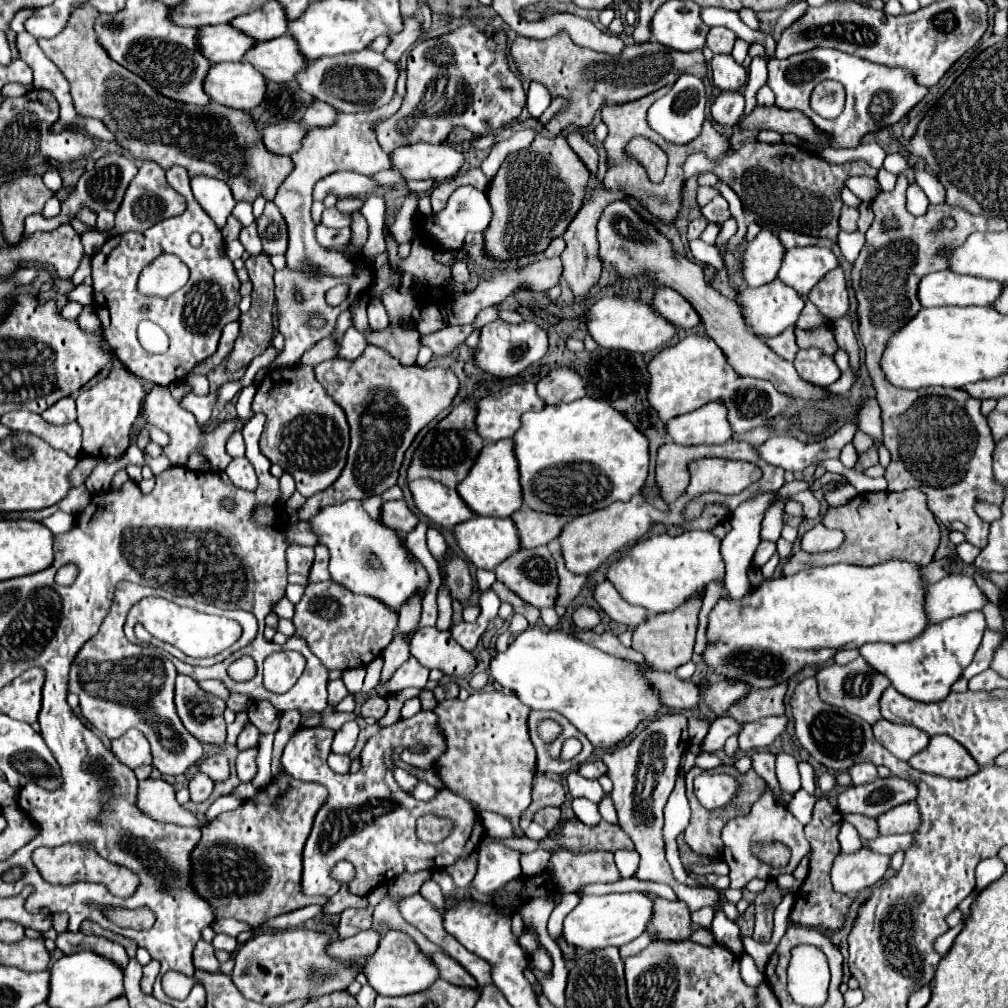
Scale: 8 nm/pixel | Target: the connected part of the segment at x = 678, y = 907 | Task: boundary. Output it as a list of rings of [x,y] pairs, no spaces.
[[[654,897],[652,919],[646,927],[654,941],[688,941],[692,935],[690,909],[684,901]]]

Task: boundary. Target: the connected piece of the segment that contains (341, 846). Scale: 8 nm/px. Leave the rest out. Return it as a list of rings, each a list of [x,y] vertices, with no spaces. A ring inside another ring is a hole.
[[[420,711],[410,719],[400,719],[374,735],[362,751],[362,769],[358,773],[338,775],[328,767],[327,758],[333,737],[334,731],[323,726],[304,727],[294,739],[288,741],[282,753],[282,765],[286,773],[290,773],[294,779],[314,781],[328,789],[328,801],[318,811],[312,833],[304,847],[304,871],[300,881],[304,895],[336,895],[340,885],[332,881],[328,873],[330,867],[340,859],[348,859],[356,867],[356,877],[348,885],[348,891],[352,895],[364,897],[374,887],[388,883],[400,873],[442,869],[458,859],[466,859],[470,851],[478,847],[484,835],[484,827],[478,813],[466,799],[449,790],[438,789],[432,801],[416,801],[410,793],[402,791],[392,777],[392,761],[388,753],[394,747],[402,747],[400,757],[406,763],[424,767],[432,767],[434,759],[438,759],[438,755],[444,751],[444,737],[436,729],[436,715],[432,711]],[[414,745],[422,745],[424,751],[414,753]],[[428,813],[440,819],[450,819],[454,825],[442,843],[422,843],[416,835],[416,819]]]

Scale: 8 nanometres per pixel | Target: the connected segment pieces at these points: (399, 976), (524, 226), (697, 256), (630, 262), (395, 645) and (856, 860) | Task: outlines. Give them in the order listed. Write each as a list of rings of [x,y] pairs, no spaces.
[[[390,931],[380,943],[378,949],[368,957],[368,963],[364,965],[364,975],[370,983],[370,987],[378,995],[388,995],[388,997],[400,997],[400,995],[410,995],[428,989],[436,979],[438,979],[438,969],[432,965],[428,955],[424,955],[408,935]]]
[[[536,135],[530,147],[504,159],[486,189],[494,215],[484,231],[484,253],[498,261],[544,253],[552,239],[564,235],[576,211],[580,211],[586,199],[588,179],[588,167],[572,151],[566,137],[548,139]]]
[[[700,238],[689,242],[692,256],[695,260],[706,265],[713,266],[717,271],[724,267],[723,256],[710,244],[705,243]]]
[[[614,201],[608,207],[604,207],[602,217],[598,221],[598,243],[600,243],[600,261],[608,271],[614,271],[624,277],[636,277],[642,271],[648,271],[648,273],[654,273],[658,285],[670,287],[678,291],[682,297],[686,297],[690,305],[702,317],[706,333],[718,343],[718,347],[728,357],[728,363],[732,365],[732,369],[736,369],[738,375],[766,379],[778,391],[784,391],[786,395],[792,395],[794,399],[802,399],[802,401],[830,399],[830,393],[824,387],[818,387],[818,385],[812,385],[800,379],[800,375],[796,373],[790,361],[784,361],[782,357],[778,357],[764,341],[752,335],[752,331],[746,327],[740,315],[738,303],[722,297],[712,287],[708,287],[702,275],[702,267],[686,257],[678,257],[676,253],[672,253],[670,241],[662,237],[652,225],[644,223],[632,211],[632,207],[628,207],[628,203]]]
[[[392,641],[384,653],[384,667],[382,667],[381,682],[386,682],[389,678],[394,675],[394,671],[410,657],[410,651],[408,651],[408,643],[406,641]]]
[[[862,847],[858,849],[856,853],[850,853],[850,855],[838,855],[834,859],[834,865],[832,865],[832,885],[838,893],[858,893],[862,889],[868,889],[872,887],[874,883],[878,883],[884,873],[888,871],[890,867],[890,857],[888,855],[880,855],[876,851],[868,851],[868,847]]]

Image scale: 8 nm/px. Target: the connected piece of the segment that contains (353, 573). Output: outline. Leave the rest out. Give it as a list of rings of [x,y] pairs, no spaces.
[[[346,501],[342,505],[332,505],[320,509],[310,517],[312,533],[318,537],[318,543],[330,549],[330,577],[332,581],[348,587],[356,595],[370,595],[380,599],[384,607],[400,615],[400,607],[412,597],[418,595],[424,599],[430,585],[430,577],[424,565],[410,553],[406,547],[404,535],[392,527],[374,521],[360,505],[360,501]]]

